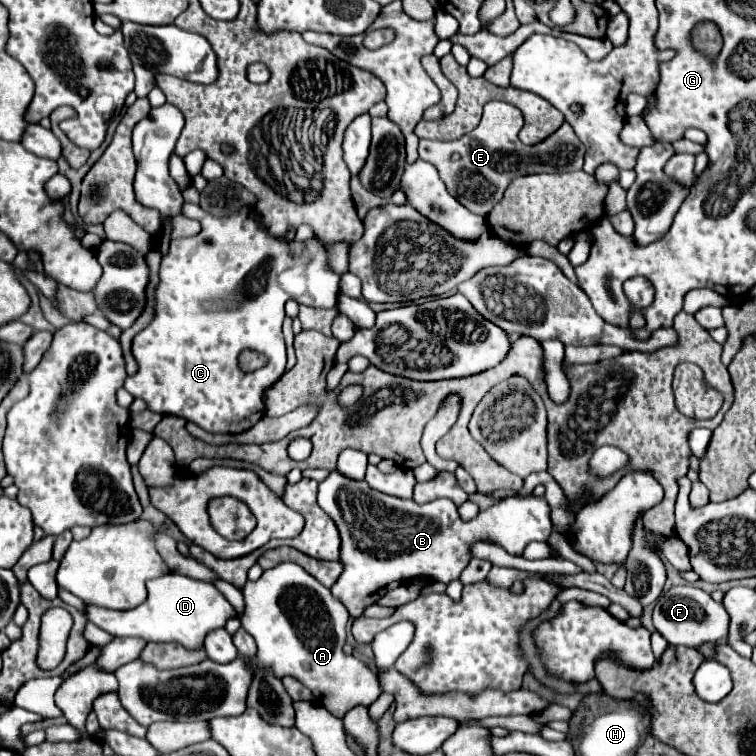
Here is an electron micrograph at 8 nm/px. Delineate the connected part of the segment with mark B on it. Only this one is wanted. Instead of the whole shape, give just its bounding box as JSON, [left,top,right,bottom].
[318,471,552,617]

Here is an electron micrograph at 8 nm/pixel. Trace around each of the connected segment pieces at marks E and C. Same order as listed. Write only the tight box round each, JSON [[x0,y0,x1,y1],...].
[[418,101,586,217],[124,203,340,433]]

